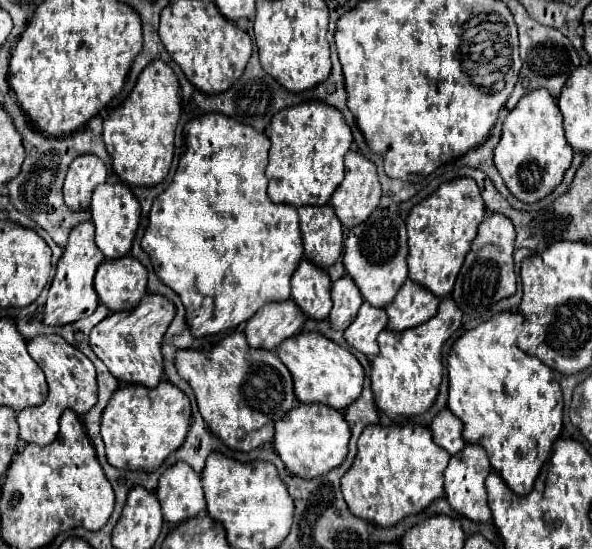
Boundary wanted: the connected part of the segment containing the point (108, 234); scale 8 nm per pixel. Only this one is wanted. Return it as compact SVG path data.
M102 183L92 193L90 213L92 213L92 223L96 225L96 245L104 253L104 257L118 259L128 255L140 223L140 203L136 195L130 191L130 187L124 183L114 183L114 185Z

